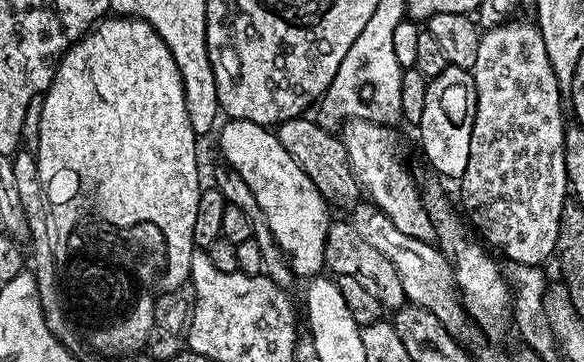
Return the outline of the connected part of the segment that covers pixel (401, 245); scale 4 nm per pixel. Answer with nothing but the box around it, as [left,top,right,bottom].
[350,201,462,329]

